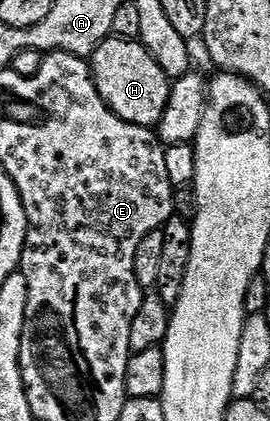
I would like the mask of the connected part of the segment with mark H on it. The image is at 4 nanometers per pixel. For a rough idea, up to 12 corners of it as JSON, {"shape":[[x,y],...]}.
{"shape":[[142,42],[91,55],[97,92],[130,126],[158,127],[172,79]]}

